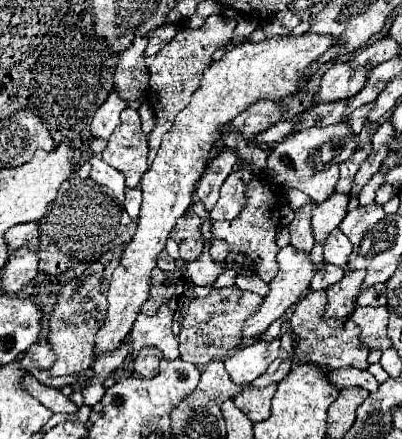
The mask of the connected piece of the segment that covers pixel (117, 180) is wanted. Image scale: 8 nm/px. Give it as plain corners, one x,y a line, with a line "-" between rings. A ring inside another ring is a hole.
93,155
93,157
89,159
89,163
91,163
91,175
89,175
89,177
91,177
93,181
101,183
101,185
107,185
107,187
115,193
117,201
123,201
123,193
125,193
126,190
123,173
117,171
117,169
113,169
111,165
107,165
107,163
101,159
101,155

